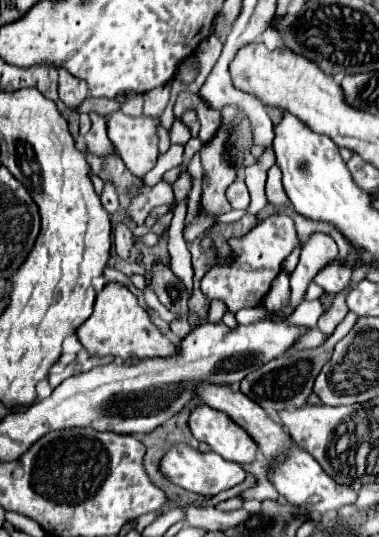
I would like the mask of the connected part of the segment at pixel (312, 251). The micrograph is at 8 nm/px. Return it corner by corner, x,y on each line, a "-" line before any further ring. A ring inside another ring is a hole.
313,232
307,242
301,246
299,264
291,276
291,308
283,312
273,312
277,316
277,322
291,314
299,302
305,298
305,288
311,284
313,276
329,262
337,258
337,244
335,240
325,232

